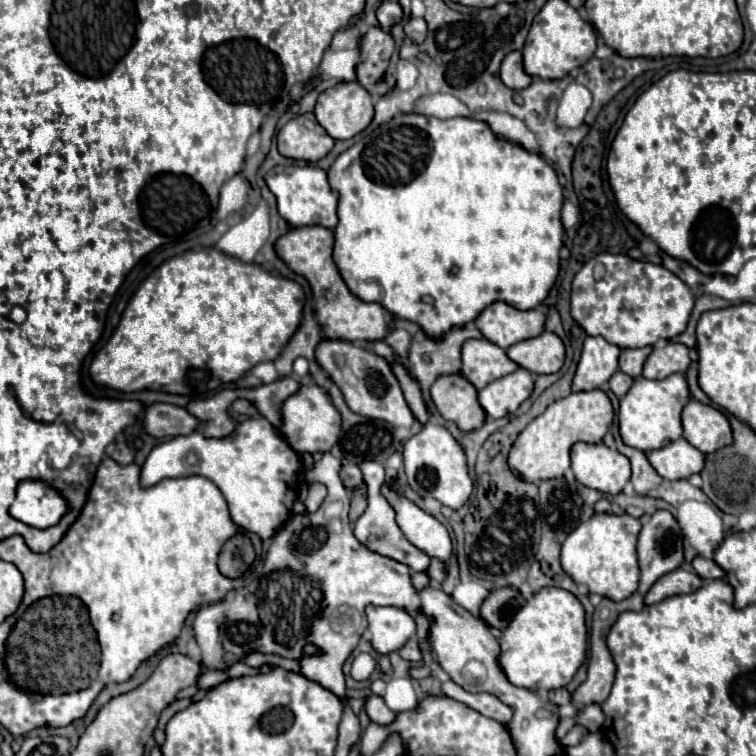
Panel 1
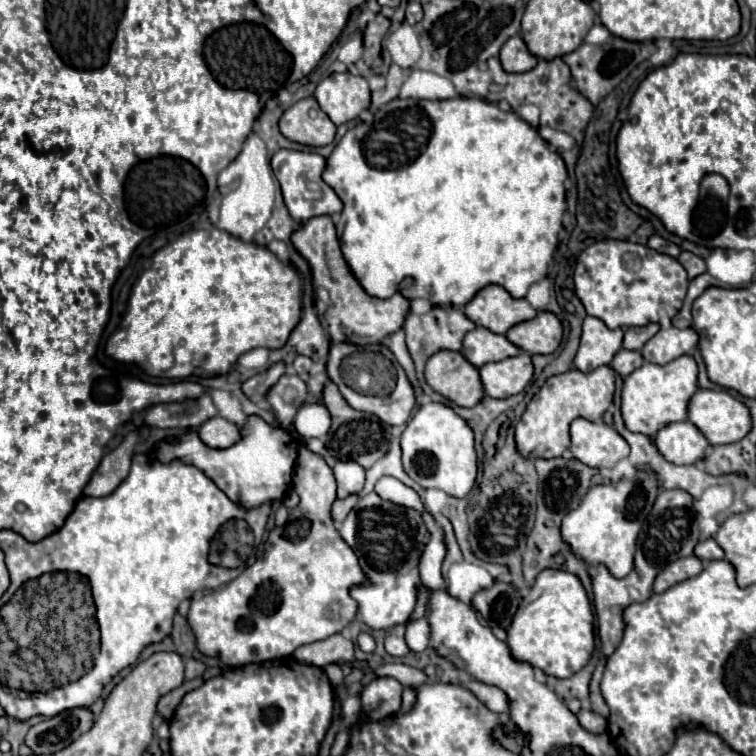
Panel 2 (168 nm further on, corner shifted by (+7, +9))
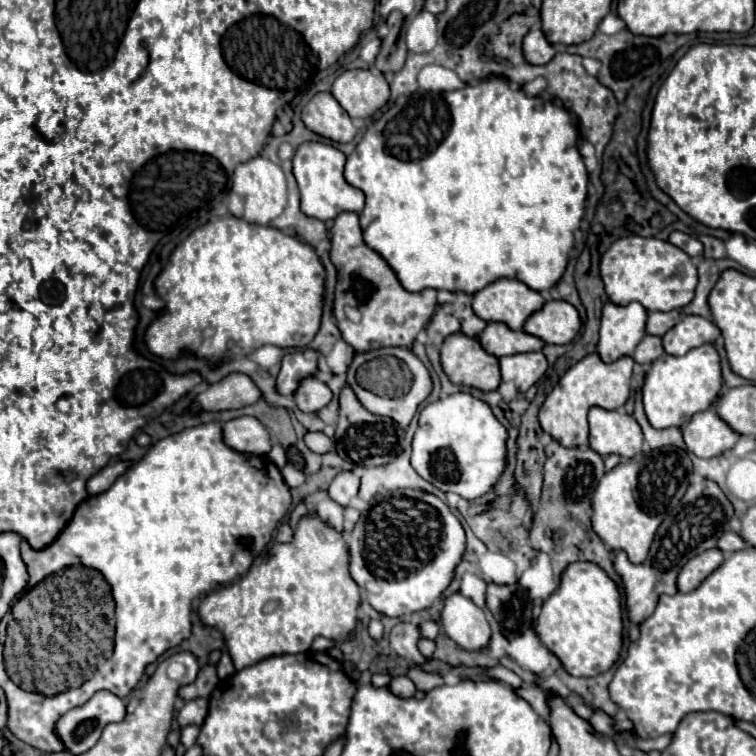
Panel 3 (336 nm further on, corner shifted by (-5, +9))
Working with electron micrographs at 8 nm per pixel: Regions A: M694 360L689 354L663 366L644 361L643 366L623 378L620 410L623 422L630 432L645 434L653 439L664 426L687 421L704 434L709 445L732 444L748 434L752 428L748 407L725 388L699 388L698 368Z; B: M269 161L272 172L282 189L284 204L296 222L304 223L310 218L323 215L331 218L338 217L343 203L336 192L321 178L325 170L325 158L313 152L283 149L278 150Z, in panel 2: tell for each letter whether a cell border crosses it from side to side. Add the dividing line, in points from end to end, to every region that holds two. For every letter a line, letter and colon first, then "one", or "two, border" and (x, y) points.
A: two, border (699, 388), (687, 402), (687, 420)
B: one

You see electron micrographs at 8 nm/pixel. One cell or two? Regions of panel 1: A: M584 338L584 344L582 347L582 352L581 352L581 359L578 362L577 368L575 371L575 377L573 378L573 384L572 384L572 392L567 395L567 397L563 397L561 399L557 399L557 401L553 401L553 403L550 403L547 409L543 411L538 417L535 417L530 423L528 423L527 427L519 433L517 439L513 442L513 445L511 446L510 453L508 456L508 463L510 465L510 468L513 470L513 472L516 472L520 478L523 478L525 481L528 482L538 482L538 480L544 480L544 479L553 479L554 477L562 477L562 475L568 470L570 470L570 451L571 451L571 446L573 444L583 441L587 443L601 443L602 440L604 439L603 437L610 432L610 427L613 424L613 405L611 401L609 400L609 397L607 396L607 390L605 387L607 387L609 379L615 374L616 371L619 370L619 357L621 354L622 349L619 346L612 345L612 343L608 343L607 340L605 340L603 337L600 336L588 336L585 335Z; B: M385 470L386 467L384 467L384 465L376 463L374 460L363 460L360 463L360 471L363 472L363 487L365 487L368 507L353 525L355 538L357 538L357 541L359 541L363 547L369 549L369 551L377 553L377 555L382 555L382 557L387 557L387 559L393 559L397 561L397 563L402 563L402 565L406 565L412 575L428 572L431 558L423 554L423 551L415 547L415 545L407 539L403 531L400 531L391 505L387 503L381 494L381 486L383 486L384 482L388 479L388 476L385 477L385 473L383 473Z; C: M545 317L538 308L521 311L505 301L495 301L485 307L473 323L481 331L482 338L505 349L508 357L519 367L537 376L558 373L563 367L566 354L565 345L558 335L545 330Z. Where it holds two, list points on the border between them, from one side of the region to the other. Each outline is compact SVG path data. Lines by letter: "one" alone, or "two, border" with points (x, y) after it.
A: two, border (604, 389), (599, 387), (572, 392)
B: one
C: two, border (544, 330), (535, 336), (514, 342), (505, 349)

